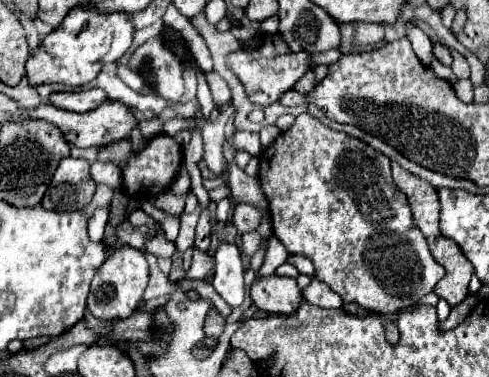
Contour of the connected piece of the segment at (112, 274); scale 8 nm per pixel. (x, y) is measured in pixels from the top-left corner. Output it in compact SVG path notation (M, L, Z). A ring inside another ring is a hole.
M121 245L115 249L107 261L97 269L91 291L87 297L87 307L97 319L125 319L129 317L141 303L141 295L147 287L149 279L149 267L145 261L145 253L131 247L131 245Z

